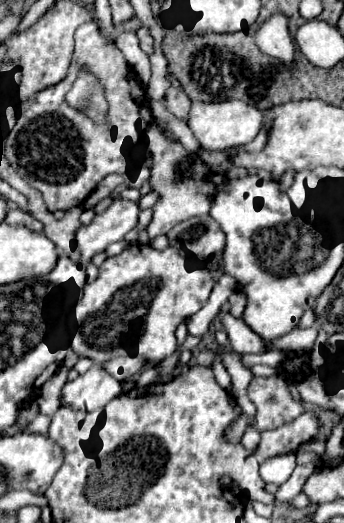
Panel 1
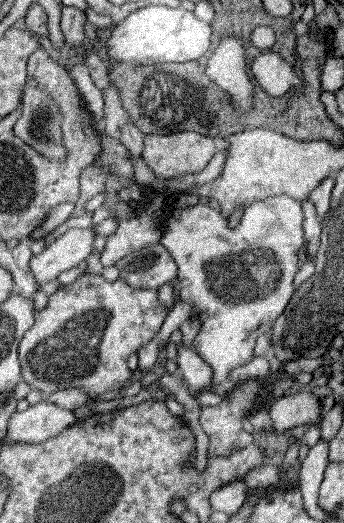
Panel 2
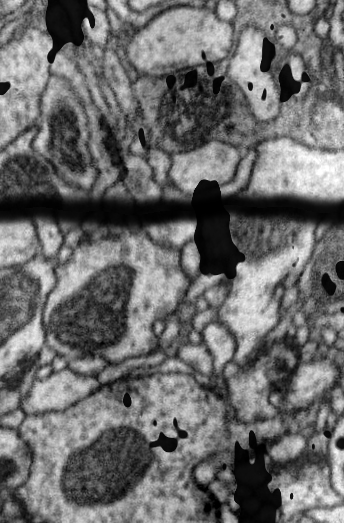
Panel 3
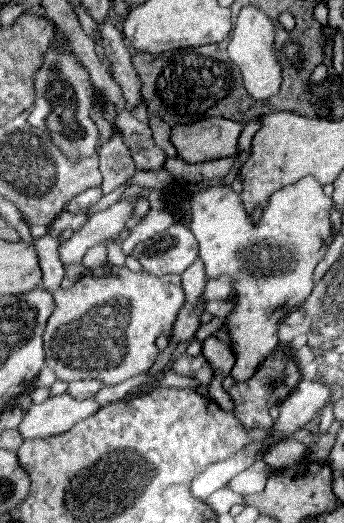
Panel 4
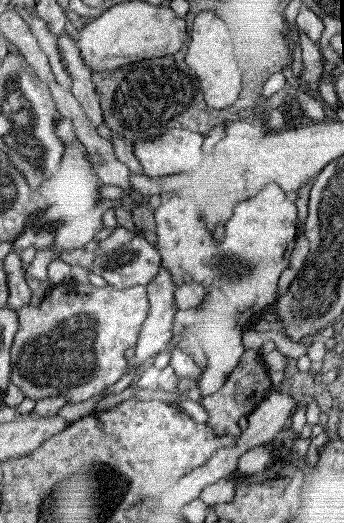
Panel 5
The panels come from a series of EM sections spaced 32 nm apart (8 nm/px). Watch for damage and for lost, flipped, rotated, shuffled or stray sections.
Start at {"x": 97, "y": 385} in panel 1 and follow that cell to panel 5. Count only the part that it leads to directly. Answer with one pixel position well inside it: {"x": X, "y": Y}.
{"x": 11, "y": 441}

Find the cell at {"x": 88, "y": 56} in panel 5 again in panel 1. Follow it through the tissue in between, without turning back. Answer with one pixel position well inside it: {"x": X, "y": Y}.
{"x": 203, "y": 5}

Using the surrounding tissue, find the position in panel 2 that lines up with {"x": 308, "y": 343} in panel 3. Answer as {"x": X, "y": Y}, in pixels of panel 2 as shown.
{"x": 283, "y": 381}

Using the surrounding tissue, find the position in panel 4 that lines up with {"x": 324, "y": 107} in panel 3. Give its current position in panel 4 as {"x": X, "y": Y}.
{"x": 323, "y": 85}

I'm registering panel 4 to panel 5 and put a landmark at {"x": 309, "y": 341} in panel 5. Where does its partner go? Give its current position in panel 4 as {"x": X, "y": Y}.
{"x": 342, "y": 334}

